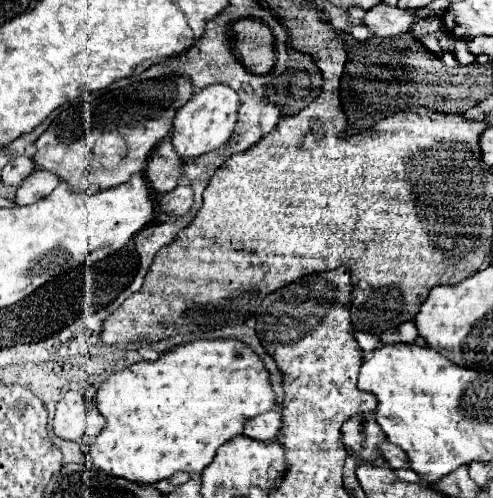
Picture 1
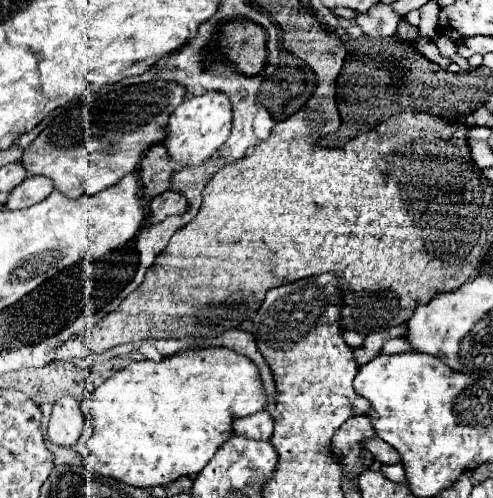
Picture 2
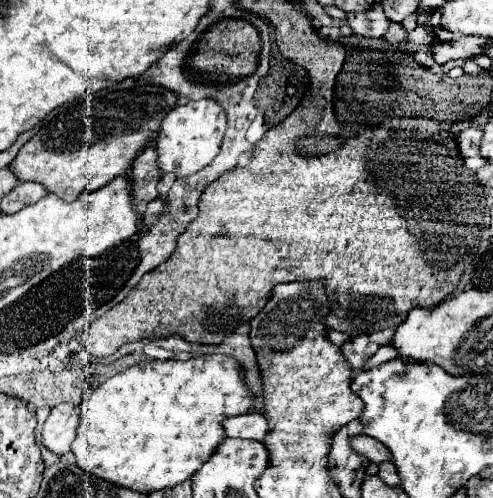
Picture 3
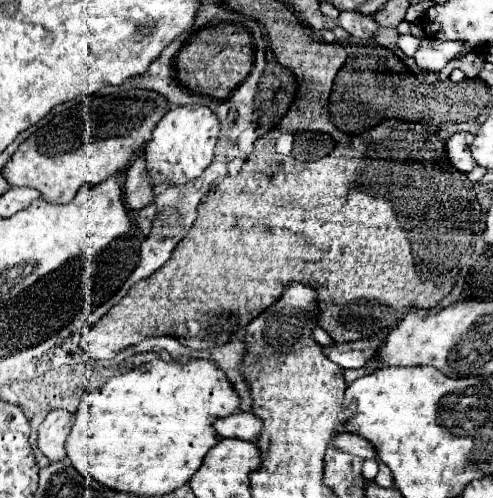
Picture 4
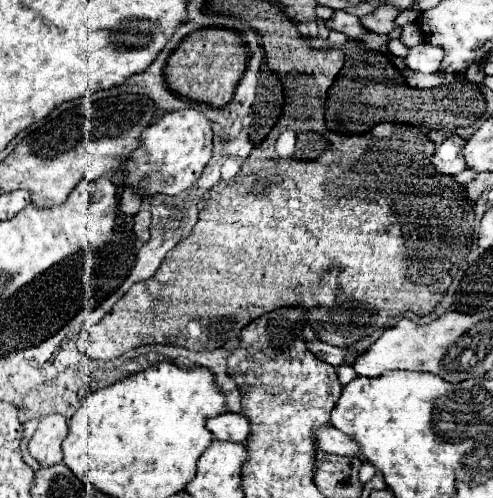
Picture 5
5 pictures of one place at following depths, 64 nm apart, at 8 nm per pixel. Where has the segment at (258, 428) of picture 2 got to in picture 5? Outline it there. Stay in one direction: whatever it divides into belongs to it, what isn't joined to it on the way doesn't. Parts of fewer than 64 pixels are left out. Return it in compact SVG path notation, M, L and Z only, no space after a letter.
M230 412L210 418L206 428L214 434L216 440L230 440L240 444L244 444L250 434L250 422L244 420L242 414L230 414Z

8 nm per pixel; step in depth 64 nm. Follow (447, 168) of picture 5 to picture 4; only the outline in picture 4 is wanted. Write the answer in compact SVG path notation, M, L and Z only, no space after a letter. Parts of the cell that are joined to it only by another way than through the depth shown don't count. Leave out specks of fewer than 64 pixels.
M458 132L454 136L450 136L444 146L446 146L446 164L454 170L460 172L470 172L472 168L476 168L476 162L470 156L470 144L472 144L474 136L466 134L466 132Z

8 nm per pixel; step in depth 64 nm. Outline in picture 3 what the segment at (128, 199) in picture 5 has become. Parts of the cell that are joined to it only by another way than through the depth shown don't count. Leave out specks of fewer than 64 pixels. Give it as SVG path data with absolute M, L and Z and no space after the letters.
M148 146L134 160L132 170L130 170L132 198L136 202L152 202L158 198L156 184L160 180L160 172L156 168L158 168L156 166L156 150L152 146Z

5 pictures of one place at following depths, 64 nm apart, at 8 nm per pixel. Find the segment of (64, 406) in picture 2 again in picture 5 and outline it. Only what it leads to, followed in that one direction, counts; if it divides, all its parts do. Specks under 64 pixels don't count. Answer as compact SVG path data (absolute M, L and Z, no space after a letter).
M50 414L42 418L34 436L28 442L28 452L34 460L44 466L54 466L62 462L60 444L68 434L68 420L60 414Z

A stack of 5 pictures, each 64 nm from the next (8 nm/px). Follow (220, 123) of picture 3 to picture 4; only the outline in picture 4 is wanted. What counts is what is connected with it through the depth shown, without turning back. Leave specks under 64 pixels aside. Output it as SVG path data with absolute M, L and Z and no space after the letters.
M192 104L172 106L156 124L152 140L148 140L148 144L142 150L146 160L146 174L150 176L152 184L156 186L168 182L170 186L178 186L196 180L210 166L214 158L218 132L220 132L220 122L210 108Z

